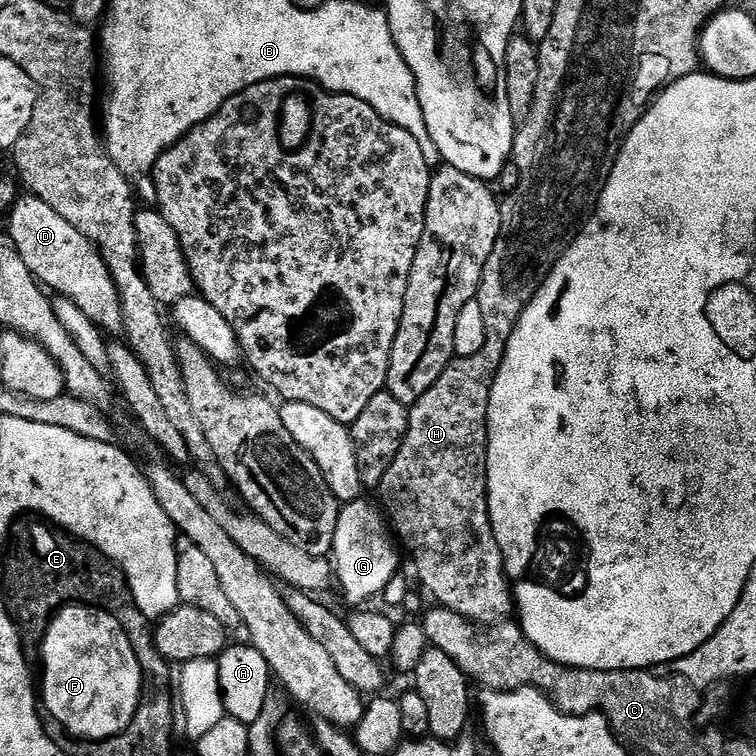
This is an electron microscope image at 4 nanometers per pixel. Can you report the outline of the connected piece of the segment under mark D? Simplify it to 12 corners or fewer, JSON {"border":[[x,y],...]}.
{"border":[[42,198],[12,205],[26,270],[105,333],[124,332],[100,252]]}

